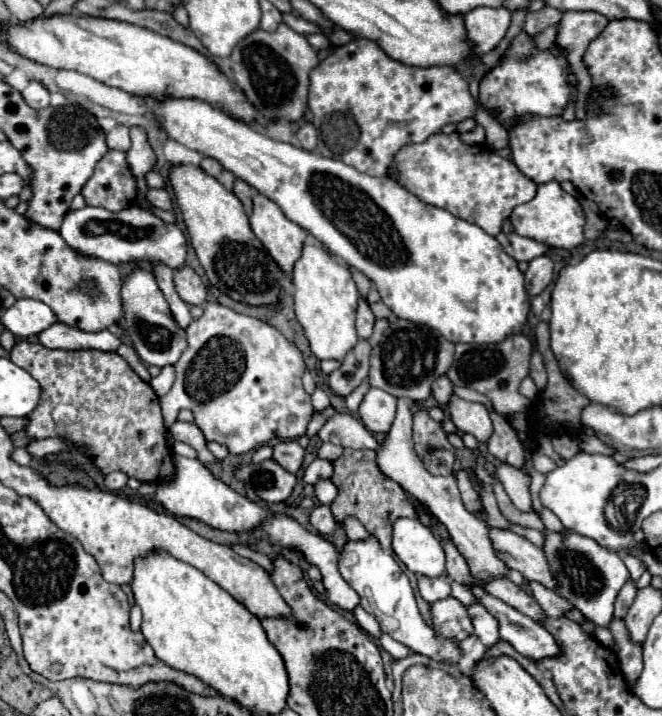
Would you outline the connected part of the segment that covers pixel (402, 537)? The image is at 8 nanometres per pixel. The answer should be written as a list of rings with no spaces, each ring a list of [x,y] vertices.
[[[398,518],[394,524],[392,548],[414,574],[444,576],[446,556],[440,540],[420,520]]]

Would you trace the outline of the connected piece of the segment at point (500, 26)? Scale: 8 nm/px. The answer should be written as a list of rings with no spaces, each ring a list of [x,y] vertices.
[[[474,8],[464,16],[466,36],[472,44],[472,56],[466,60],[468,64],[488,54],[506,36],[510,16],[506,8]]]

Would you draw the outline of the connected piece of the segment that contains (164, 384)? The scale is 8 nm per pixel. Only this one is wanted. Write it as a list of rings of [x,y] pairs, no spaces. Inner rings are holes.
[[[172,366],[162,368],[160,376],[156,376],[156,378],[150,380],[150,386],[154,388],[154,392],[156,392],[158,396],[164,396],[164,394],[172,388],[172,384],[174,384],[174,368],[172,368]]]

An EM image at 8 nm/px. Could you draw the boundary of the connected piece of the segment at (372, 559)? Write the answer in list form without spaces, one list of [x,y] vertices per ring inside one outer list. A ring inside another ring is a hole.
[[[372,534],[366,540],[348,540],[340,552],[338,568],[342,578],[360,596],[360,606],[378,620],[382,632],[408,646],[412,652],[430,656],[440,662],[458,662],[458,658],[462,656],[458,644],[454,640],[440,638],[440,634],[422,620],[408,576],[402,572],[396,558],[382,550]]]

